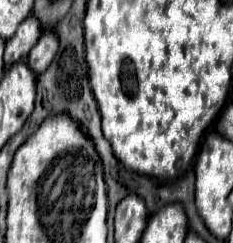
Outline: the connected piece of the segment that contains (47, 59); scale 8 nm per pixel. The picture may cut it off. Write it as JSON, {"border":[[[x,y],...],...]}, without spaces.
{"border":[[[44,30],[42,36],[38,38],[36,46],[28,54],[28,66],[36,74],[40,74],[50,66],[52,58],[56,56],[56,52],[58,52],[58,36],[52,30]]]}

